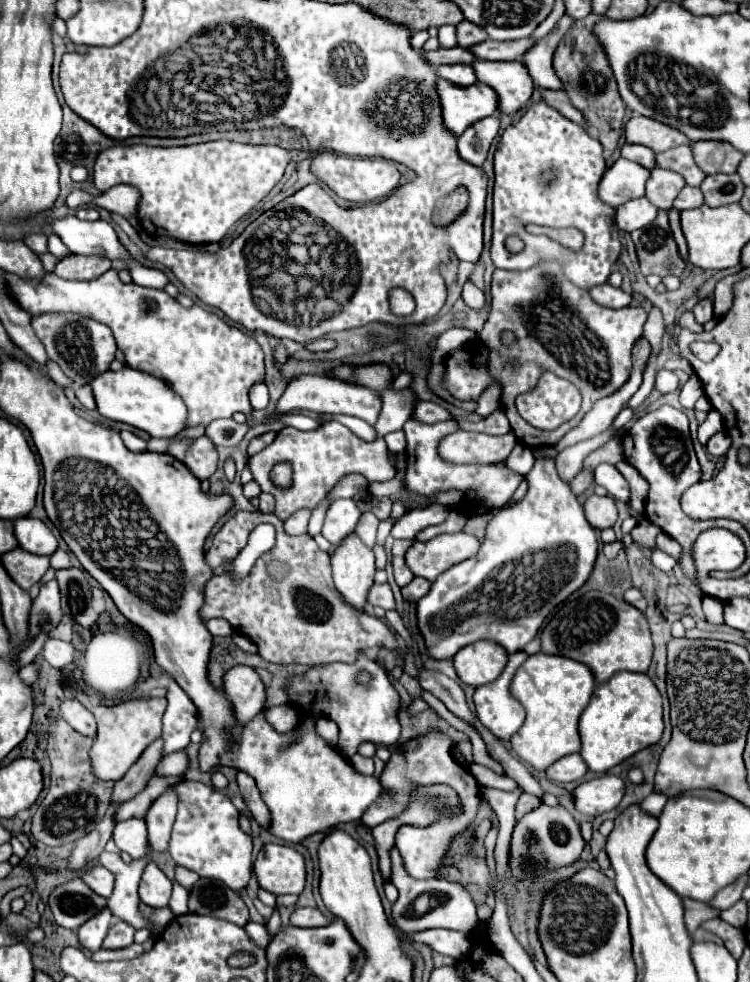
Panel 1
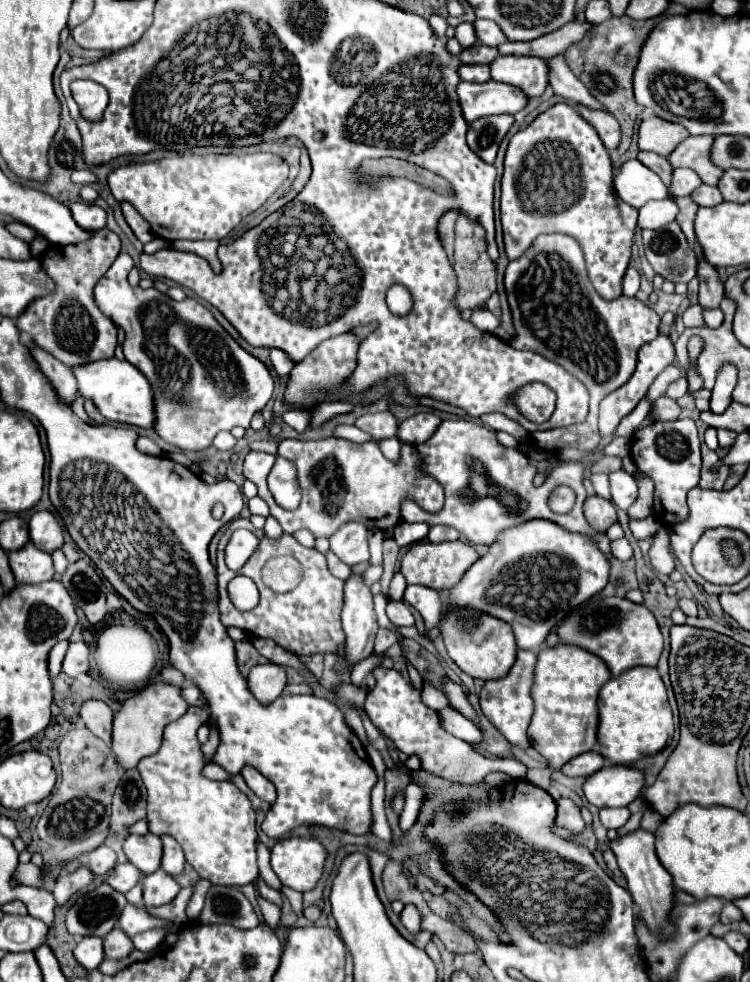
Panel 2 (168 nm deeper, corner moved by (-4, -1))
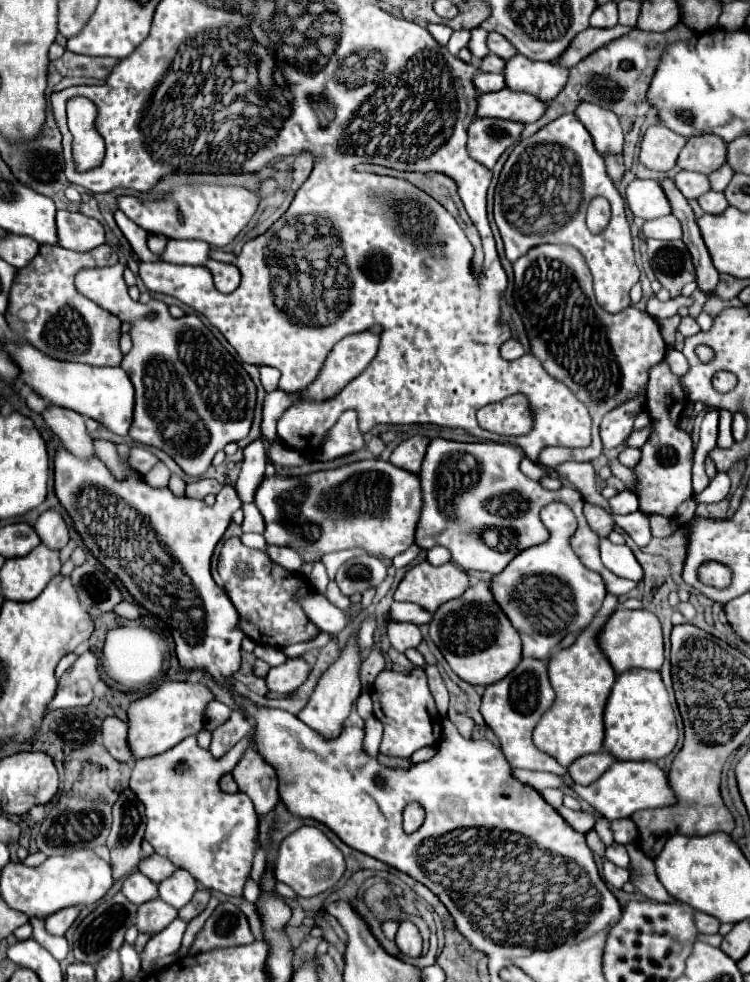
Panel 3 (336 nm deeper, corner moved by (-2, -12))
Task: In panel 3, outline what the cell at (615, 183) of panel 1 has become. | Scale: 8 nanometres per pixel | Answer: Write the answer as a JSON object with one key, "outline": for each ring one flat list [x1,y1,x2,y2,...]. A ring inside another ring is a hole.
{"outline":[[648,179,632,181,626,189,626,199,628,199,630,211,636,217,658,219,672,213,668,197,664,195,658,181,648,181]]}

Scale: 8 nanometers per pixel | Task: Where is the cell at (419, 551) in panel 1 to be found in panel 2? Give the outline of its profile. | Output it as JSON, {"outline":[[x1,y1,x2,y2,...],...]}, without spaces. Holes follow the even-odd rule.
{"outline":[[454,540,454,542,440,542,440,544,434,544,434,542,418,542,418,544,412,544,410,550,404,554,402,562,400,562,400,570,402,574,406,576,408,584,424,584,428,588,434,588,434,590,448,590,452,588,452,584,456,584,462,574,472,566,472,562,478,560,478,552,474,546,470,546,468,542,464,540]]}

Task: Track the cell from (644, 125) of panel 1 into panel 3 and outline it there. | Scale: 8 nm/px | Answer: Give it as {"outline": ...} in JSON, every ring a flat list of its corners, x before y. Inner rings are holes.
{"outline":[[650,125,640,145,640,163,652,171,670,171,676,165,678,153,684,147,686,137,674,133,666,125]]}

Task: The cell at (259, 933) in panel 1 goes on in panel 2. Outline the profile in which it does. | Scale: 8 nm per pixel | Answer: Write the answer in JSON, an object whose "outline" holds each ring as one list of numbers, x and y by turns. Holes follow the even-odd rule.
{"outline":[[258,898,258,906,260,906,262,914,264,914,264,922,276,932,278,926,280,926,280,908,274,906,272,902,264,900,264,898]]}

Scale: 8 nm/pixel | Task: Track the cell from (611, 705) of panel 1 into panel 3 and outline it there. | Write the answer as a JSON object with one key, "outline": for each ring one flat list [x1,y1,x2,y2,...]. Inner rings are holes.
{"outline":[[632,669,618,675,604,709,604,725,604,751,612,753,616,759,658,761,666,757,676,747,678,727,660,671]]}

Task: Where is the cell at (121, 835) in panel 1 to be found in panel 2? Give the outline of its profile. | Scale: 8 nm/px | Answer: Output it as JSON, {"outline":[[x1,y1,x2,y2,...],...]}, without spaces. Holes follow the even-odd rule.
{"outline":[[148,832,144,836,138,834,128,834,124,838,124,854,128,860,142,870,144,874,152,874,160,868,160,858,162,858,162,842,156,834]]}

